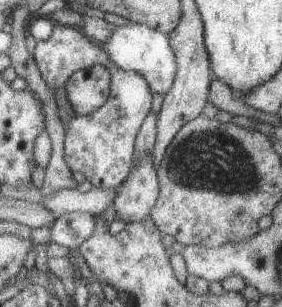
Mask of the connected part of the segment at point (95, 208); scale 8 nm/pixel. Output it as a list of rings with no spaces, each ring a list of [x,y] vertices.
[[[64,188],[51,196],[44,197],[40,204],[58,218],[74,212],[96,216],[105,212],[113,204],[118,192],[118,189],[92,188],[91,191],[80,192],[77,189]]]

